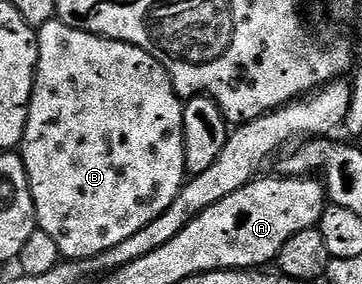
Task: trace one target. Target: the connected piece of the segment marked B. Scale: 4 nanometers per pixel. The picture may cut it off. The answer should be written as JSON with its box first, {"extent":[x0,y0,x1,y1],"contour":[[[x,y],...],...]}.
{"extent":[21,18,189,260],"contour":[[[53,18],[38,28],[39,56],[35,70],[35,84],[31,90],[31,103],[27,106],[27,124],[21,144],[21,154],[25,173],[29,177],[29,189],[35,206],[35,221],[38,230],[49,233],[57,244],[60,256],[64,260],[92,259],[97,253],[105,253],[105,249],[113,249],[113,245],[121,245],[121,241],[133,237],[133,233],[145,229],[149,221],[157,221],[169,205],[173,205],[173,197],[183,187],[189,172],[185,165],[185,137],[183,136],[184,100],[173,89],[173,81],[169,73],[149,52],[116,39],[105,39],[102,35],[94,35],[81,29],[73,29],[65,25],[59,18]]]}

